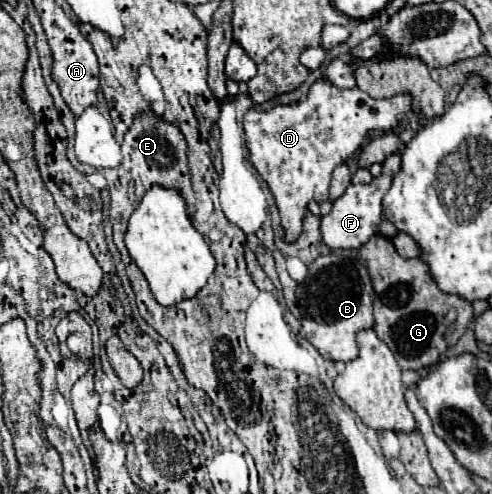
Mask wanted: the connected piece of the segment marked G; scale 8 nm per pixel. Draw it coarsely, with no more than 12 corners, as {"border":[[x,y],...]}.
{"border":[[384,235],[360,259],[376,335],[402,371],[438,363],[474,321]]}

